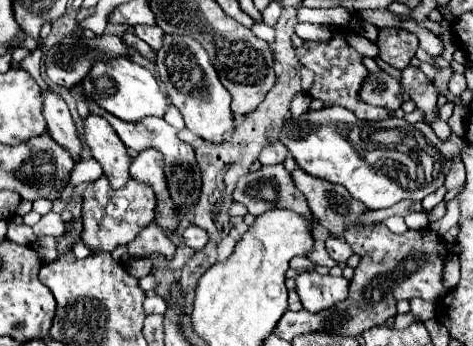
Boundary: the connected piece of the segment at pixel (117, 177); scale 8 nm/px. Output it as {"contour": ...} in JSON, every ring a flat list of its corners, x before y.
{"contour":[[90,115,84,119,84,141,88,143,92,157,102,165,104,175,108,177,112,187,124,187,130,179,130,163,126,145,118,139,116,131,110,123,98,115]]}

